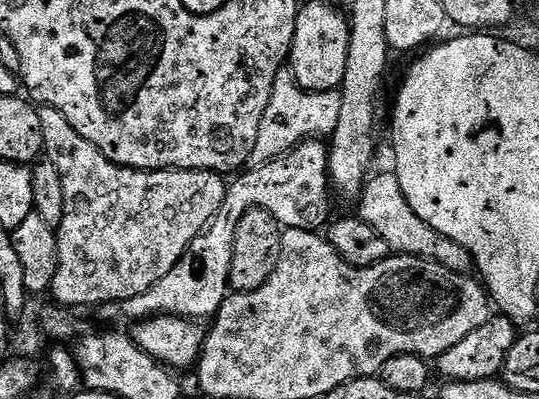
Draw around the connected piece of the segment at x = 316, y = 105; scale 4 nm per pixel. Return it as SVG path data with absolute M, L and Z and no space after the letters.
M284 66L277 74L277 82L273 82L273 94L261 118L261 130L257 134L257 146L253 146L250 163L264 164L305 140L326 137L337 126L340 114L341 98L338 91L307 92L299 85L297 78L293 78L291 67Z

